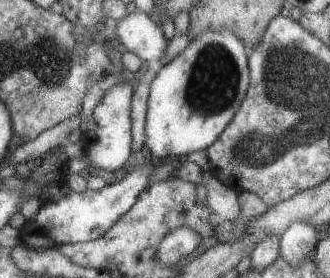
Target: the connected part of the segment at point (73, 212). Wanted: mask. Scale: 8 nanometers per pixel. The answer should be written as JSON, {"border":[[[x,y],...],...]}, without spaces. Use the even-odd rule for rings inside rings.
{"border":[[[149,157],[144,165],[134,167],[120,181],[100,191],[89,189],[82,193],[71,191],[66,197],[58,199],[58,202],[43,201],[36,217],[26,220],[21,230],[24,234],[21,243],[36,251],[42,248],[56,248],[63,244],[93,241],[104,235],[122,215],[132,209],[142,191],[148,189],[150,175],[154,173],[154,166],[157,163]]]}

